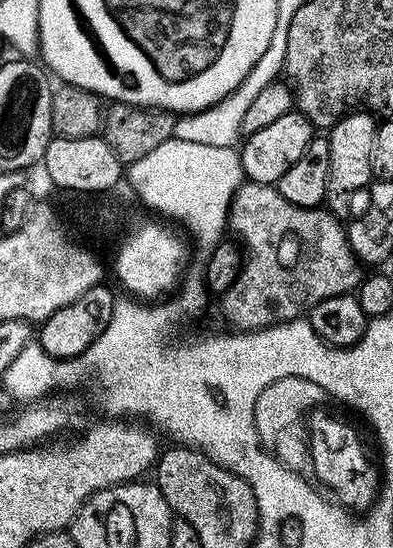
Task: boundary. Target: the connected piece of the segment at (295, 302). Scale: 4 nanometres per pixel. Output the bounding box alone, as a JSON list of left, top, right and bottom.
[218,181,361,332]

